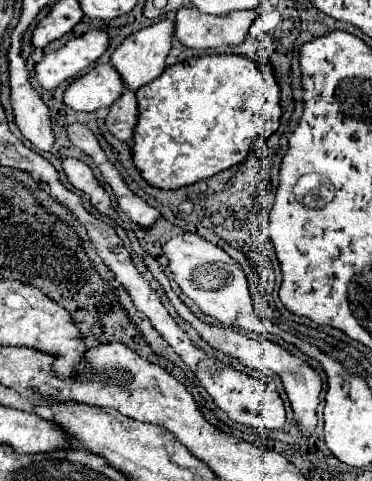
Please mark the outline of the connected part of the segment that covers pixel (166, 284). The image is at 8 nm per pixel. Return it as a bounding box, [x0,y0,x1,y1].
[148,267,322,435]

